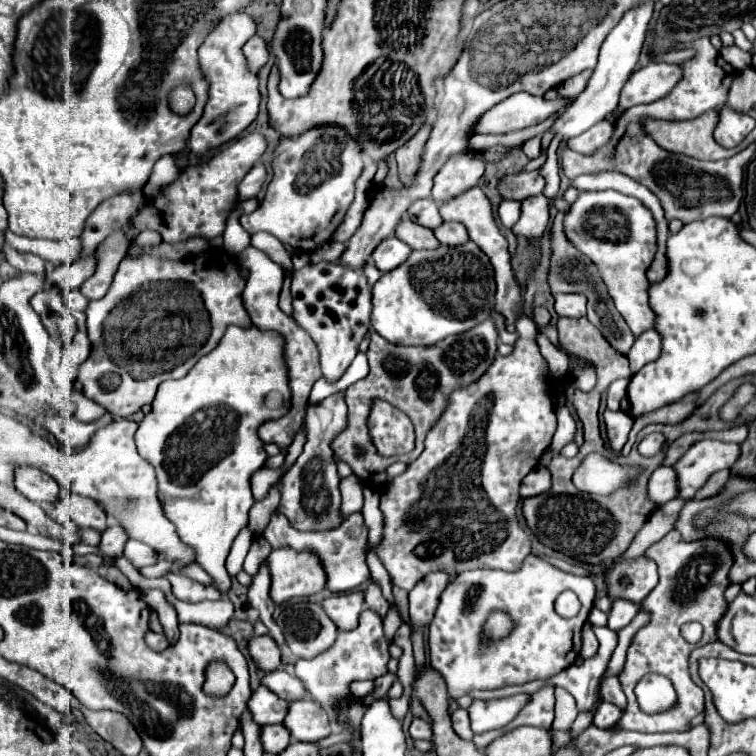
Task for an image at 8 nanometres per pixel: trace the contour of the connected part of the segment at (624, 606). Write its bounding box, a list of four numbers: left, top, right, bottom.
[609,599,639,631]

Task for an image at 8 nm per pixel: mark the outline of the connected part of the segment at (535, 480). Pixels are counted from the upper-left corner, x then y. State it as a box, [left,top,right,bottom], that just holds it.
[521,465,551,497]

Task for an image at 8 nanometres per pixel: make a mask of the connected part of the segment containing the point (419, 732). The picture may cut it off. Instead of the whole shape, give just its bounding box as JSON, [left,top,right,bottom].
[409,719,433,739]

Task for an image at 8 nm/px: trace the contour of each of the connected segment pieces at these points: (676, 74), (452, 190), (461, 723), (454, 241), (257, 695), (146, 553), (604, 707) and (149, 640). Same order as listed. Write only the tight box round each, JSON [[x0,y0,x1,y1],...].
[[619,63,681,109],[433,149,485,201],[451,709,473,741],[433,221,469,247],[247,687,289,725],[123,539,159,565],[593,703,623,729],[145,631,169,651]]

